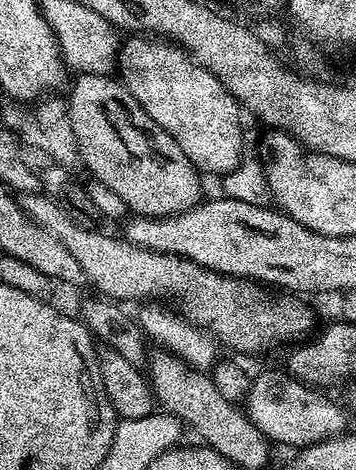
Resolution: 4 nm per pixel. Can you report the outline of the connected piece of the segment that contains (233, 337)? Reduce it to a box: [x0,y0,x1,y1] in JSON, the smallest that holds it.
[18,192,316,354]

